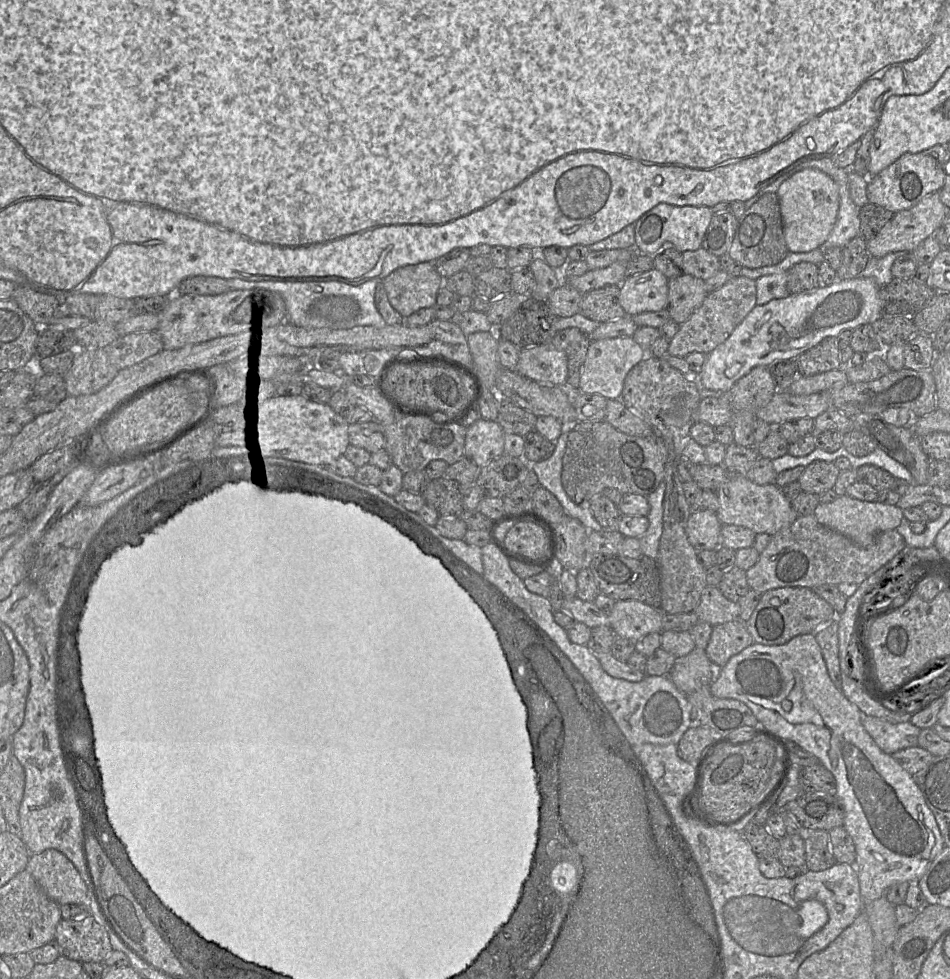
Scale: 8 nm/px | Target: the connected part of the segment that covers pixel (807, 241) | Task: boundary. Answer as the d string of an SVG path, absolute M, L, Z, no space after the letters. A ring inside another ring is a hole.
M804 168L783 180L776 192L783 221L784 236L790 252L810 252L821 248L837 221L839 187L827 174Z

